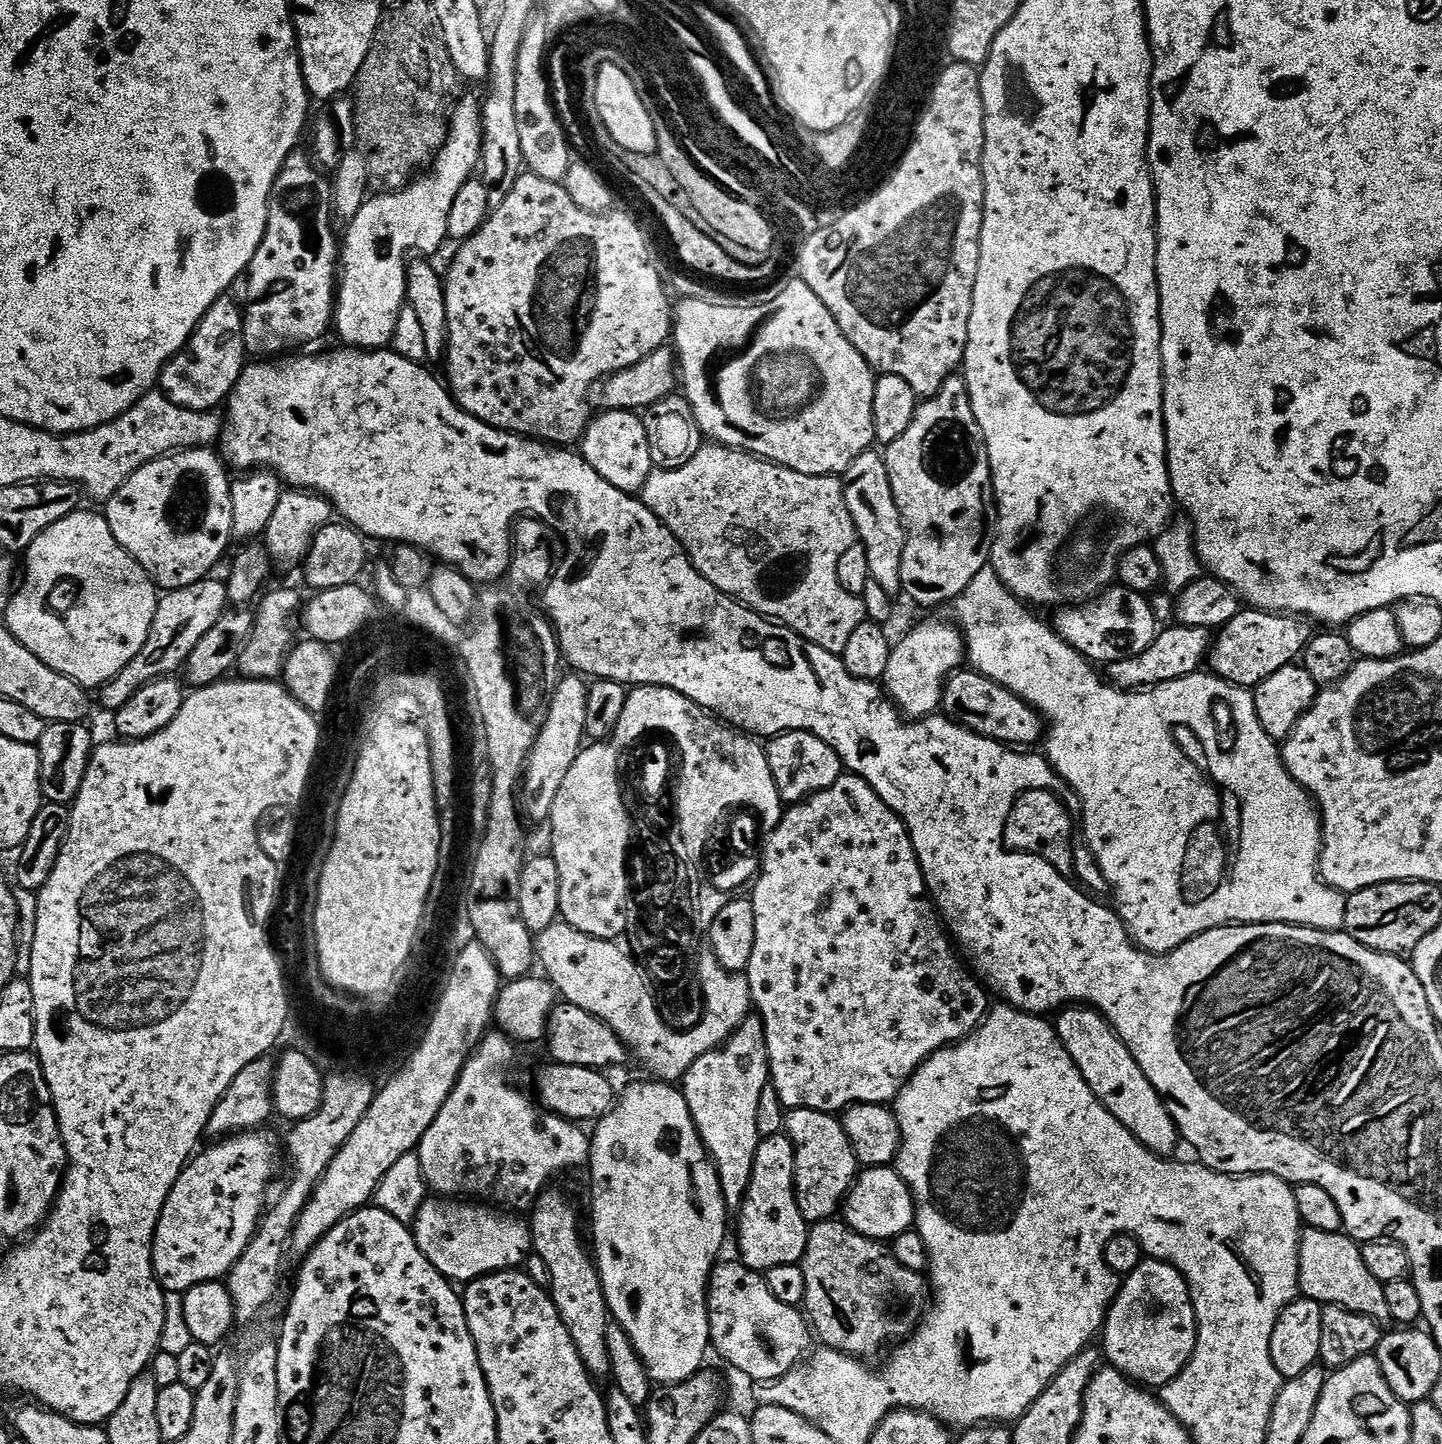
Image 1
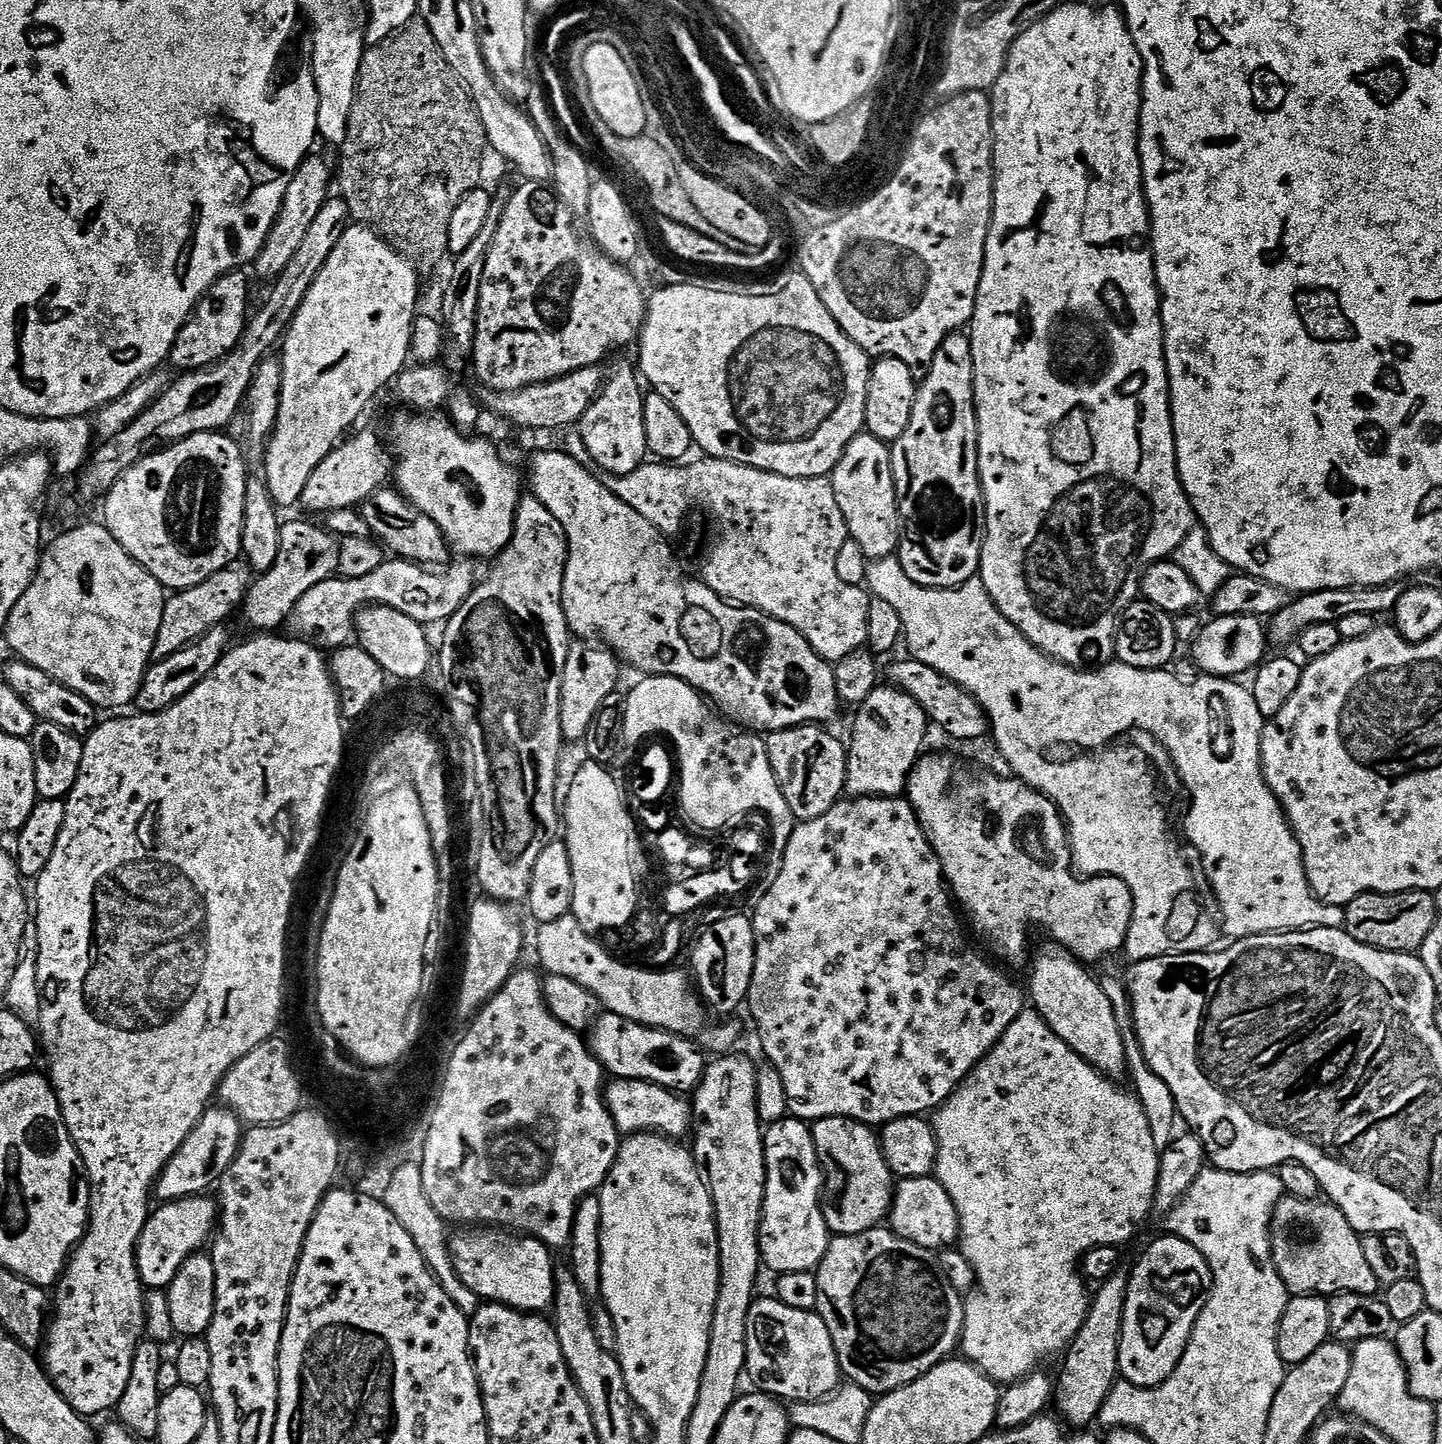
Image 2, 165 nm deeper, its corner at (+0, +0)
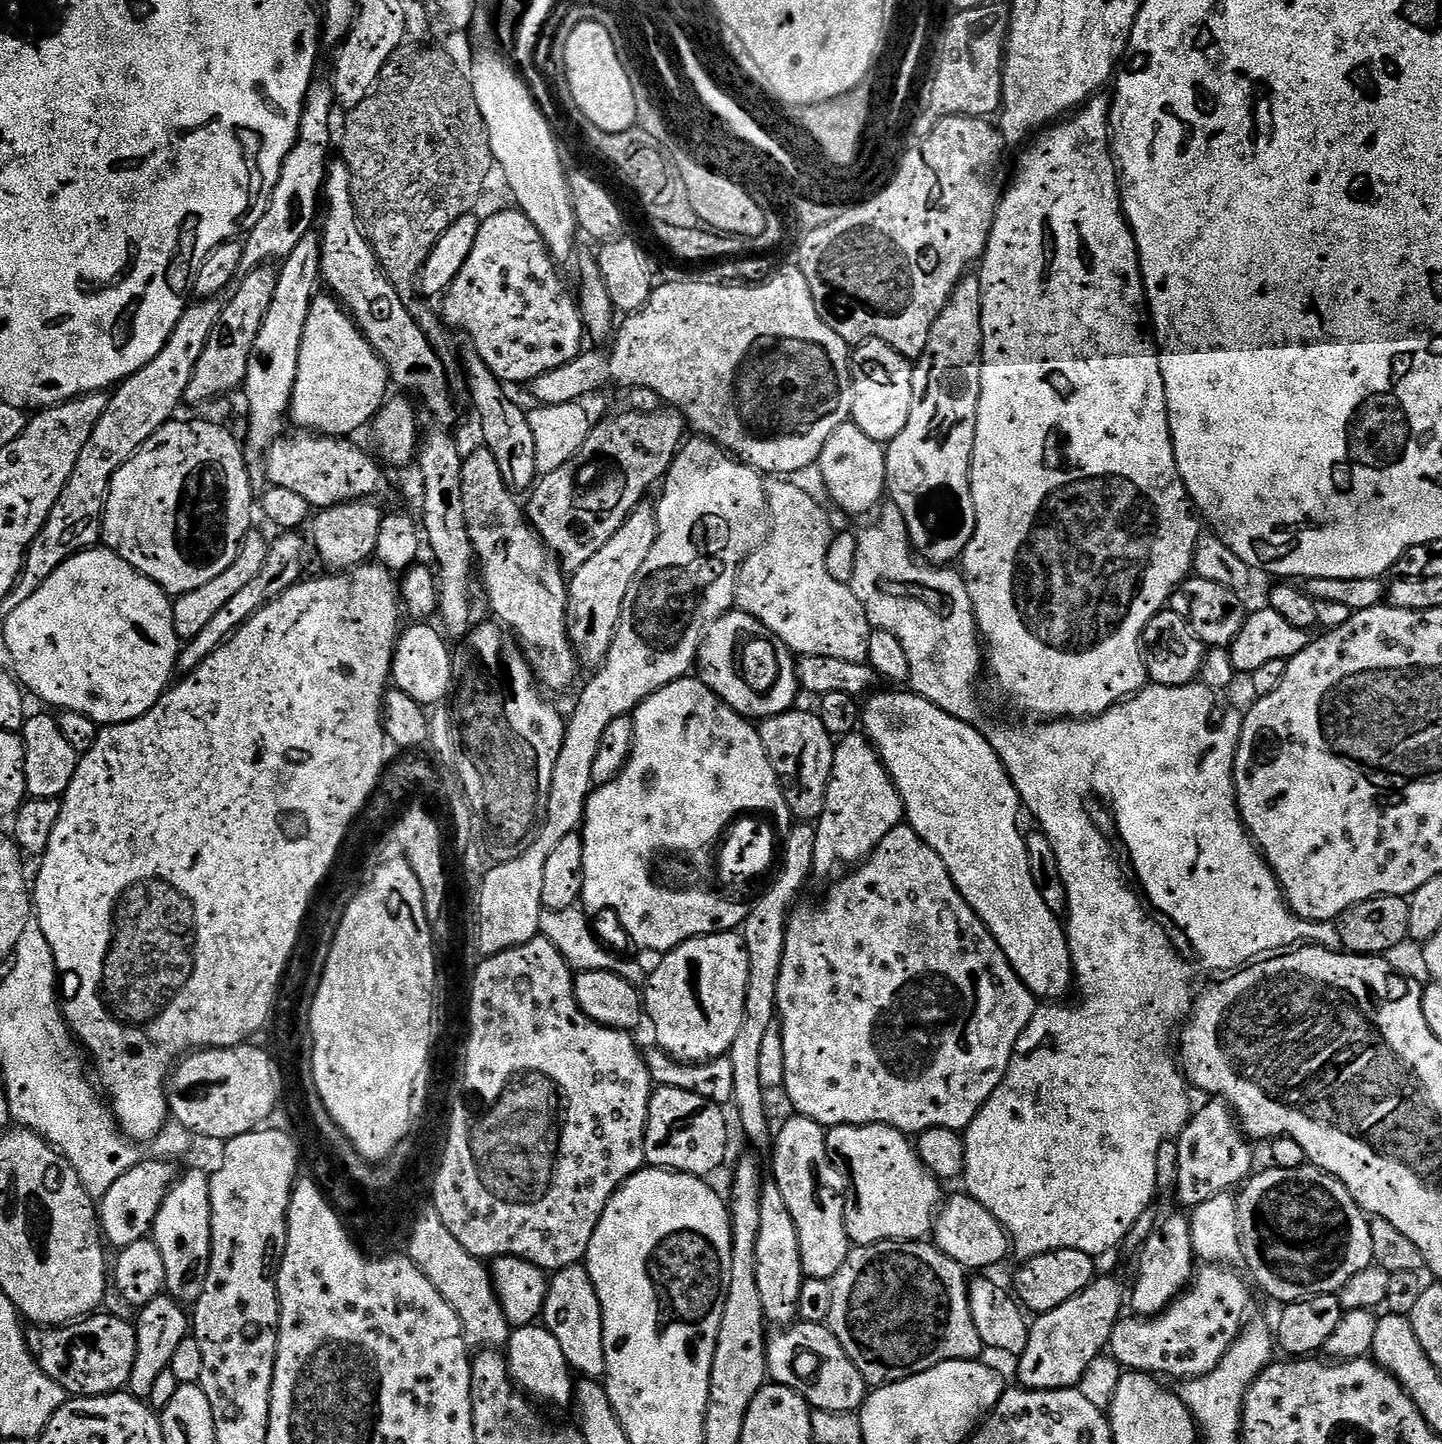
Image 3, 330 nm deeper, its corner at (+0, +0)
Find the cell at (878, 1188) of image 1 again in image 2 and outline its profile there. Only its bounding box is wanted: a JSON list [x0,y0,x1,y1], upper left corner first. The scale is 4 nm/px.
[886,1176,960,1252]

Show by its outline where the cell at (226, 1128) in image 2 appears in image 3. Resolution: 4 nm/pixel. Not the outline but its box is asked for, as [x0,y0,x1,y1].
[98,1159,178,1250]

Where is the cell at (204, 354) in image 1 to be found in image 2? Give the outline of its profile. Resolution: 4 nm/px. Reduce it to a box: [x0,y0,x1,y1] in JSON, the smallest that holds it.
[170,270,250,373]

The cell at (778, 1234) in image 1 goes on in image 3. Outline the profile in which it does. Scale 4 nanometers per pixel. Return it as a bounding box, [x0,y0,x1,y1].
[770,1114,850,1281]

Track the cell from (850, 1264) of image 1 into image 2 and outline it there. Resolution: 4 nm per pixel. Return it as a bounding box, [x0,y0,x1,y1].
[815,1226,964,1394]

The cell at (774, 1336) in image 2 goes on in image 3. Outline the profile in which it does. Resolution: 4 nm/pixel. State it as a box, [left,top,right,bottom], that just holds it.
[768,1322,866,1413]

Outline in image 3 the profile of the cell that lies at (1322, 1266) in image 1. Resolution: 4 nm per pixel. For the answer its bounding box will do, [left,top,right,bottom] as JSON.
[1238,1162,1374,1304]

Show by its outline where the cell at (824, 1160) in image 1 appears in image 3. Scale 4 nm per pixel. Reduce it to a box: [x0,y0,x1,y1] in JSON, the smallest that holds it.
[826,1124,942,1245]

